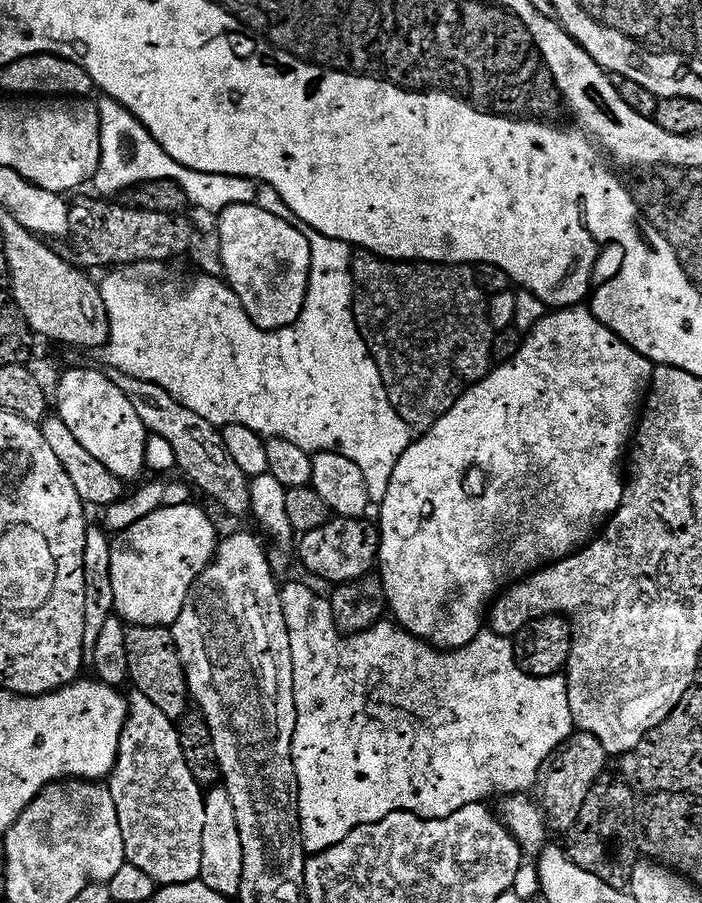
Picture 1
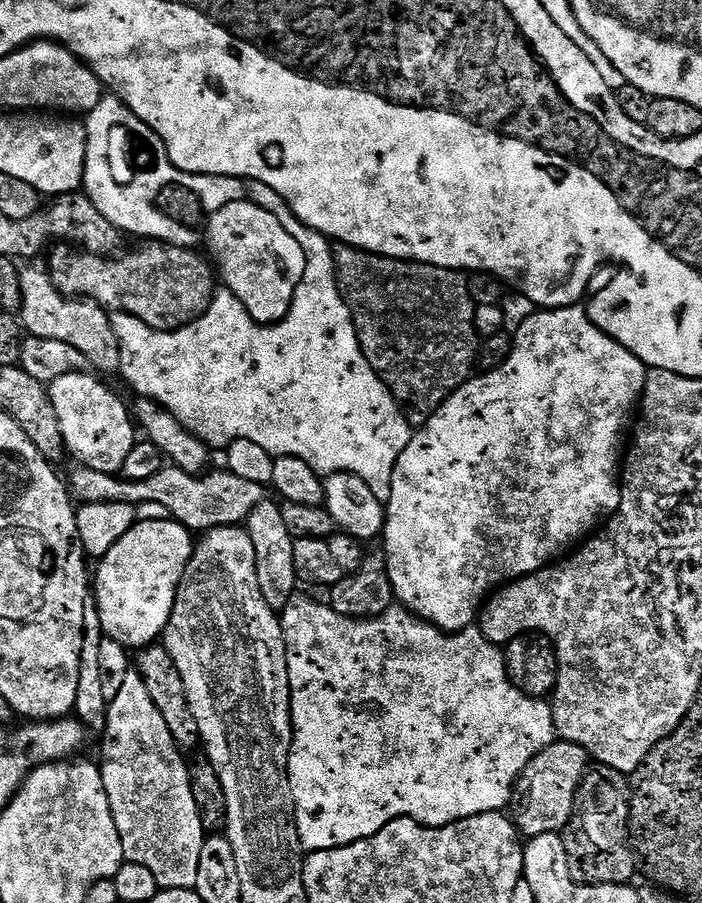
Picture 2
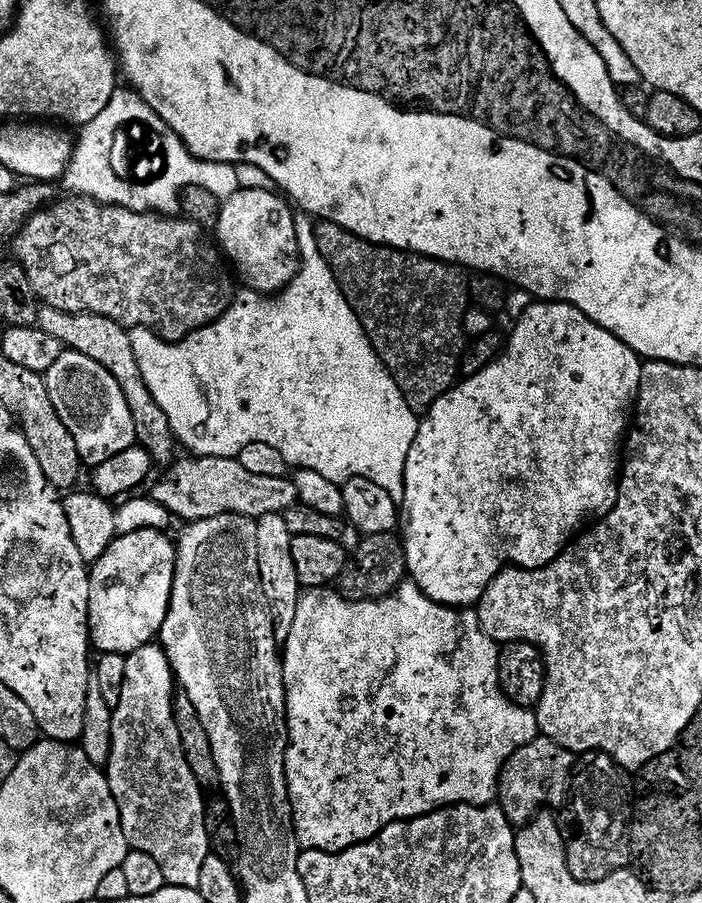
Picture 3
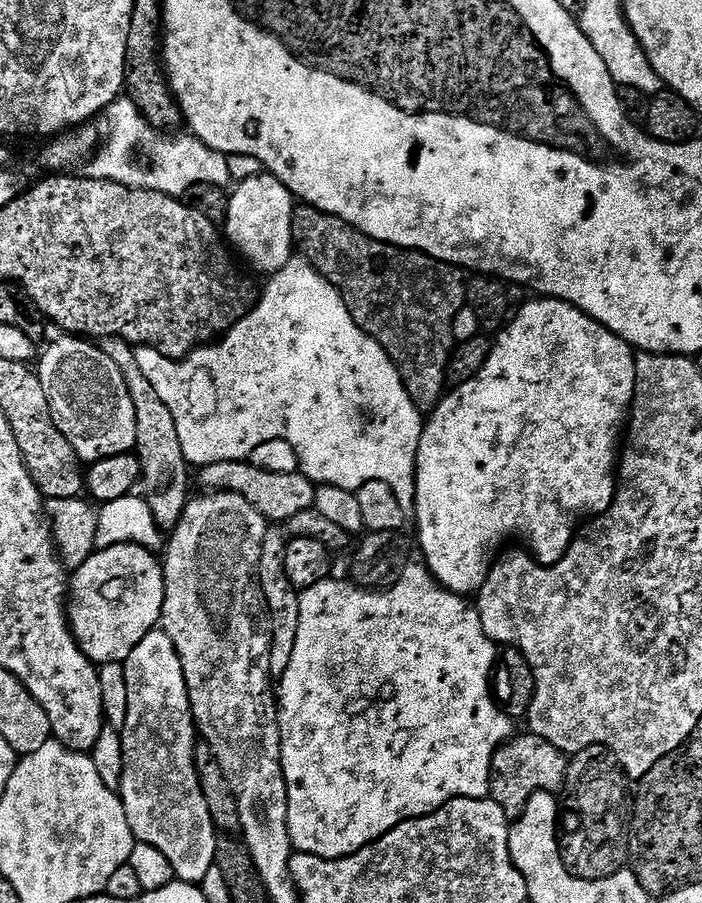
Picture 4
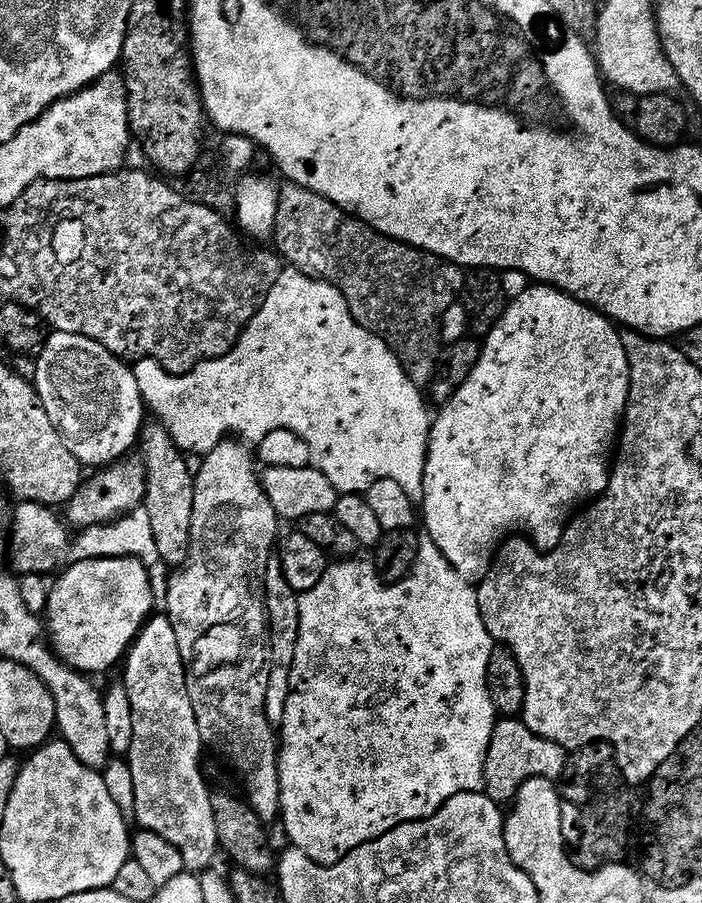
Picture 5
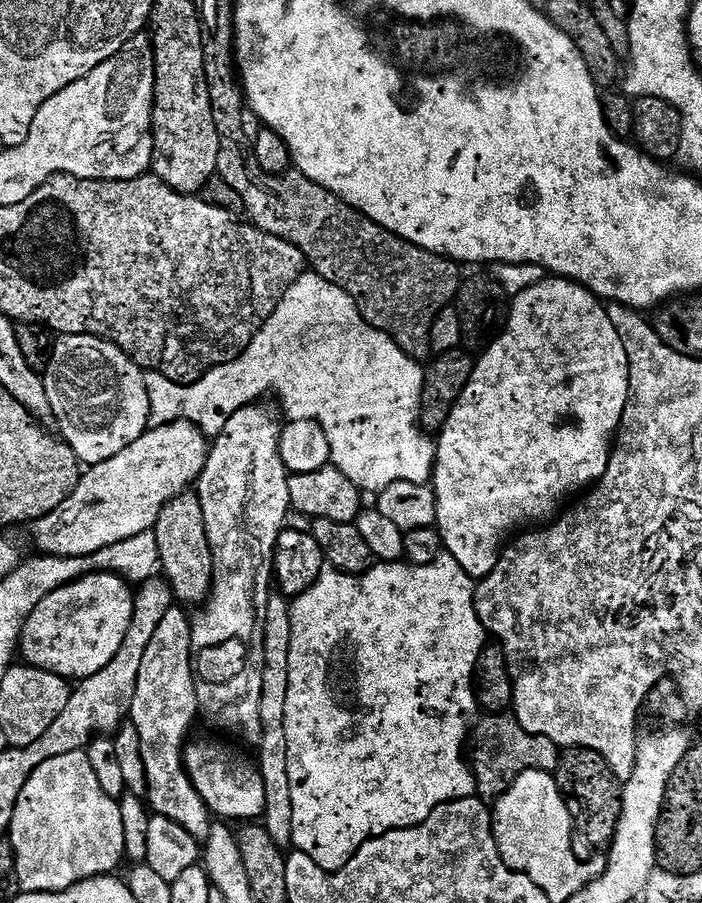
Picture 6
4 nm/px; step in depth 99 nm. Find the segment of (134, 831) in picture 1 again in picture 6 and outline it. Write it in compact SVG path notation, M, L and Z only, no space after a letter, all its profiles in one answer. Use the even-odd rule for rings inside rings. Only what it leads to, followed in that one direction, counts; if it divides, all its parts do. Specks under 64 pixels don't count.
M180 606L166 610L150 646L146 646L146 655L142 658L142 667L138 670L136 697L132 703L130 723L138 730L142 738L142 762L146 766L148 794L146 804L157 816L170 818L178 822L195 840L208 839L214 820L210 810L202 802L198 790L184 769L184 750L189 743L188 731L192 723L198 720L196 706L197 677L194 675L194 657L192 655L192 622L189 613Z

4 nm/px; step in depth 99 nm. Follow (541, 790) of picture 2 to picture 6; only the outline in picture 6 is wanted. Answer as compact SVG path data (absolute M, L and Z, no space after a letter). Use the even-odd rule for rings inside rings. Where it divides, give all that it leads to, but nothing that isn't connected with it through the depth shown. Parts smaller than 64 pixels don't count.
M488 714L485 720L475 725L470 736L470 767L472 775L476 778L476 790L481 797L498 798L509 788L517 778L527 772L550 772L555 773L558 762L562 755L561 749L550 738L542 738L522 730L522 726L511 715Z

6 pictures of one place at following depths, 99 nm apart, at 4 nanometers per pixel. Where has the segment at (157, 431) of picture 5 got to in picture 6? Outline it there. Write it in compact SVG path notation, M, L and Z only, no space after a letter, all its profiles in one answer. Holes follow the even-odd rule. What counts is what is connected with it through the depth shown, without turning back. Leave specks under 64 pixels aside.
M185 494L175 496L162 510L162 514L156 520L154 529L158 542L158 554L163 579L172 590L172 595L181 605L203 605L212 595L212 579L214 578L214 558L210 550L210 542L206 538L206 518L202 518L202 502L199 495Z

